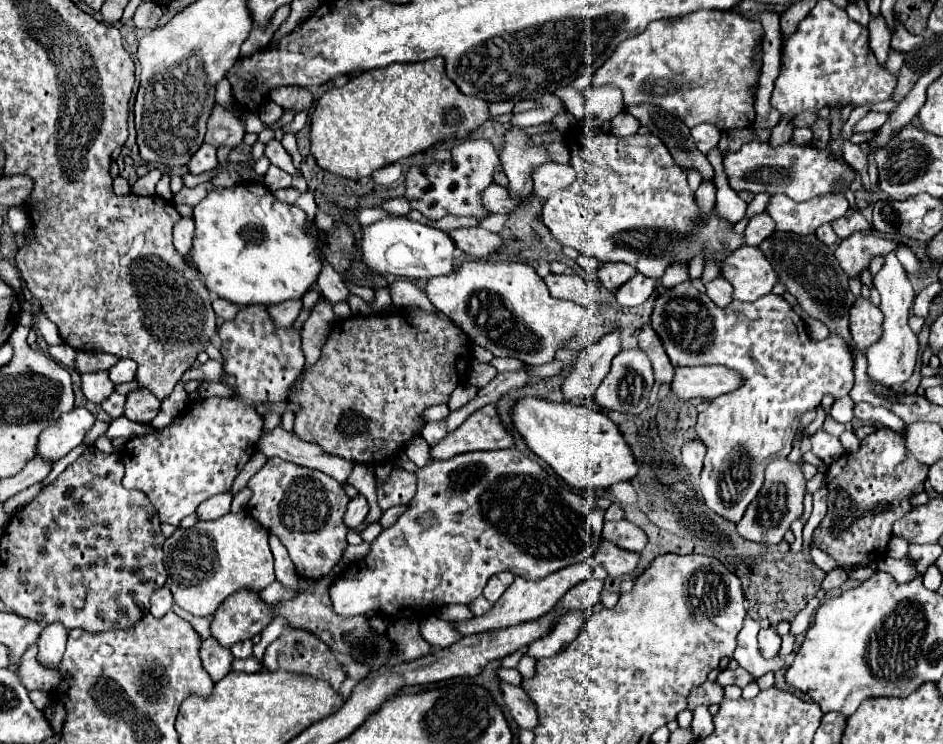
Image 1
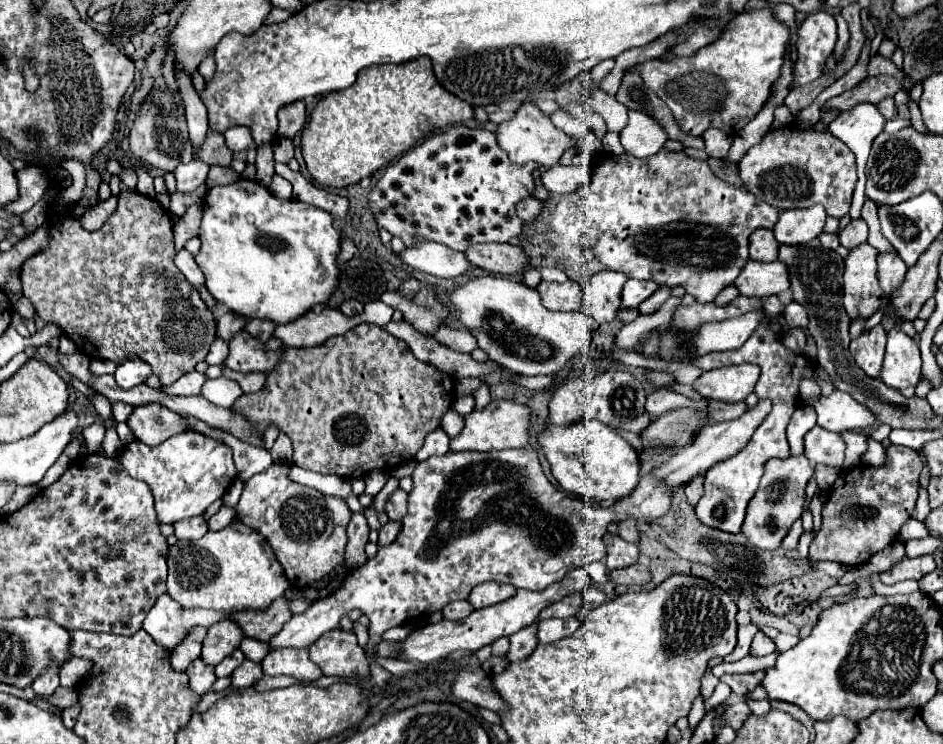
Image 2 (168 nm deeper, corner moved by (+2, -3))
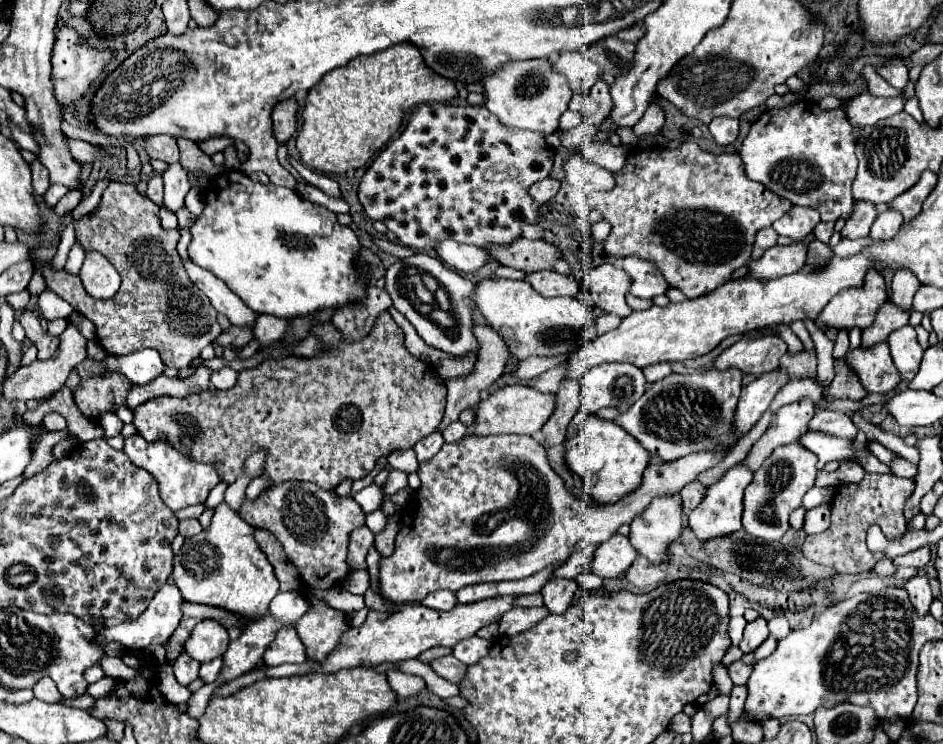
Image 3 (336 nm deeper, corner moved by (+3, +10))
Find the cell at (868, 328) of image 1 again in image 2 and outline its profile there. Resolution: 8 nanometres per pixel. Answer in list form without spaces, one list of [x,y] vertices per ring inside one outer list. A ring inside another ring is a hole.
[[[881,324],[875,326],[871,332],[861,334],[857,340],[853,340],[849,350],[855,364],[869,378],[881,378],[881,366],[885,354],[885,330]]]

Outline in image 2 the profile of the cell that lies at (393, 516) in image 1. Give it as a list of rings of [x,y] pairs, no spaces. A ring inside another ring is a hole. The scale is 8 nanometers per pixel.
[[[389,520],[385,526],[381,526],[381,530],[379,530],[379,546],[389,546],[389,544],[393,544],[395,542],[395,538],[397,538],[397,534],[399,534],[399,530],[401,530],[401,522],[393,522],[393,520]]]

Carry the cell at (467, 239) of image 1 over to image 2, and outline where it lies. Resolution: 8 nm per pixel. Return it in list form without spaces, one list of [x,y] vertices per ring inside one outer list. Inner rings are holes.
[[[473,244],[465,256],[473,266],[499,276],[523,274],[529,262],[523,248],[511,244]]]

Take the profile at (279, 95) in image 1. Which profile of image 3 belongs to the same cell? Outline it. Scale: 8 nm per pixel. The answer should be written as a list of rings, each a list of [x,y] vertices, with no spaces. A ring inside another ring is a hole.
[[[294,97],[280,101],[276,109],[272,111],[272,123],[274,123],[274,137],[278,143],[286,143],[294,131],[296,131],[296,113],[298,113],[298,103]]]

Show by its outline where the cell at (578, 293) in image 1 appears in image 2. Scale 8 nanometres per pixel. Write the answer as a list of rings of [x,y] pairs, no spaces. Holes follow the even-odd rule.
[[[567,280],[563,284],[557,282],[541,282],[537,286],[541,302],[547,310],[579,310],[583,302],[583,294],[577,282]]]

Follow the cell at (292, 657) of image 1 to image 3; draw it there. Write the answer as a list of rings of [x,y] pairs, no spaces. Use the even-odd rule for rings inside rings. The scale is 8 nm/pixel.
[[[288,627],[278,631],[276,639],[266,649],[262,661],[266,665],[282,665],[282,663],[304,663],[308,659],[306,645],[300,641],[296,629]]]

